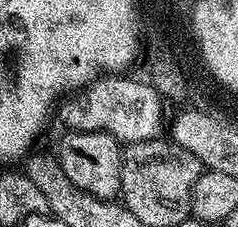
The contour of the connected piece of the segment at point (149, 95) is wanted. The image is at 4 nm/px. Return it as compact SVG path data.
M102 77L85 88L86 100L66 111L66 127L72 131L102 131L129 145L159 138L162 131L162 106L164 100L149 82L126 77Z

